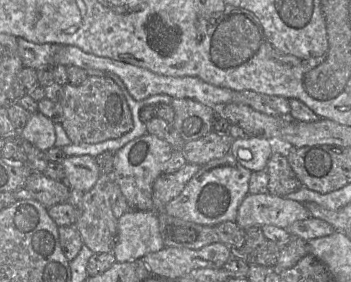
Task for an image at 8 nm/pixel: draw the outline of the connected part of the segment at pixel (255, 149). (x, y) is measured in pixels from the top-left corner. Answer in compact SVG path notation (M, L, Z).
M251 136L249 138L237 138L233 141L230 149L230 153L235 159L245 168L251 171L265 170L267 167L270 156L277 152L273 141L279 141L276 139L266 139L259 136Z

